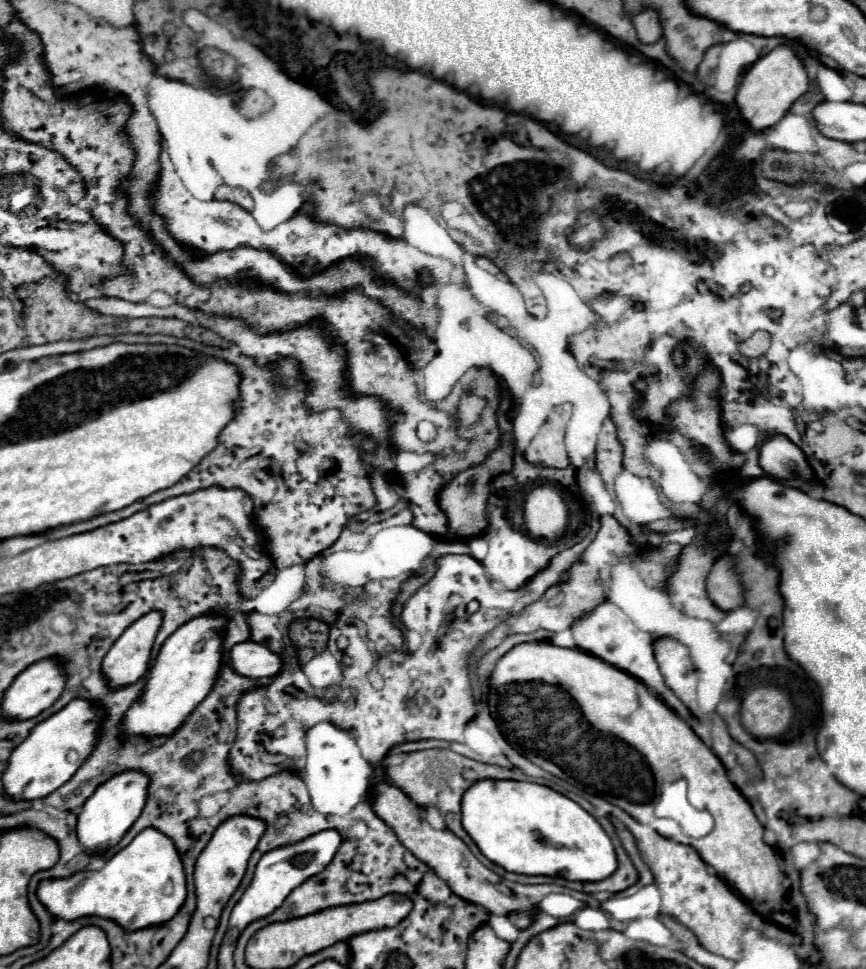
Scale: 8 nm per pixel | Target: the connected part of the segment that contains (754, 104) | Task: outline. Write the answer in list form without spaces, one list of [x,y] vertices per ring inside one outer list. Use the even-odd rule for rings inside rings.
[[[780,44],[770,54],[762,56],[758,62],[750,66],[750,70],[744,74],[744,80],[738,86],[736,102],[744,120],[754,130],[760,132],[778,124],[792,108],[792,104],[806,92],[808,92],[808,76],[804,62],[798,58],[796,50],[790,44]]]

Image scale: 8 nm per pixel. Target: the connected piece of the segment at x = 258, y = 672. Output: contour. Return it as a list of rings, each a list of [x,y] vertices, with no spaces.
[[[252,640],[236,644],[230,652],[230,658],[232,658],[232,668],[238,674],[248,676],[252,680],[272,676],[282,666],[282,658],[276,652],[272,652],[268,646],[252,642]]]

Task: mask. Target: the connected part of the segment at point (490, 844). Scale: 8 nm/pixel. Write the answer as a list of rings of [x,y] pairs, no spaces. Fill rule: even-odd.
[[[484,780],[472,784],[462,798],[462,826],[476,842],[480,852],[508,872],[528,876],[562,876],[568,880],[596,882],[608,878],[616,870],[616,854],[602,826],[574,800],[554,792],[548,786],[516,780]]]

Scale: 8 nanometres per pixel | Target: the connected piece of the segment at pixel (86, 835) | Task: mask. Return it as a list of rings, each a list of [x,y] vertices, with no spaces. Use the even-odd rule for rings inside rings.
[[[126,770],[112,776],[108,782],[100,784],[98,790],[84,802],[82,812],[78,814],[78,840],[82,846],[94,854],[102,854],[104,850],[116,846],[128,828],[138,820],[144,802],[148,796],[148,774],[140,774],[140,770]]]

